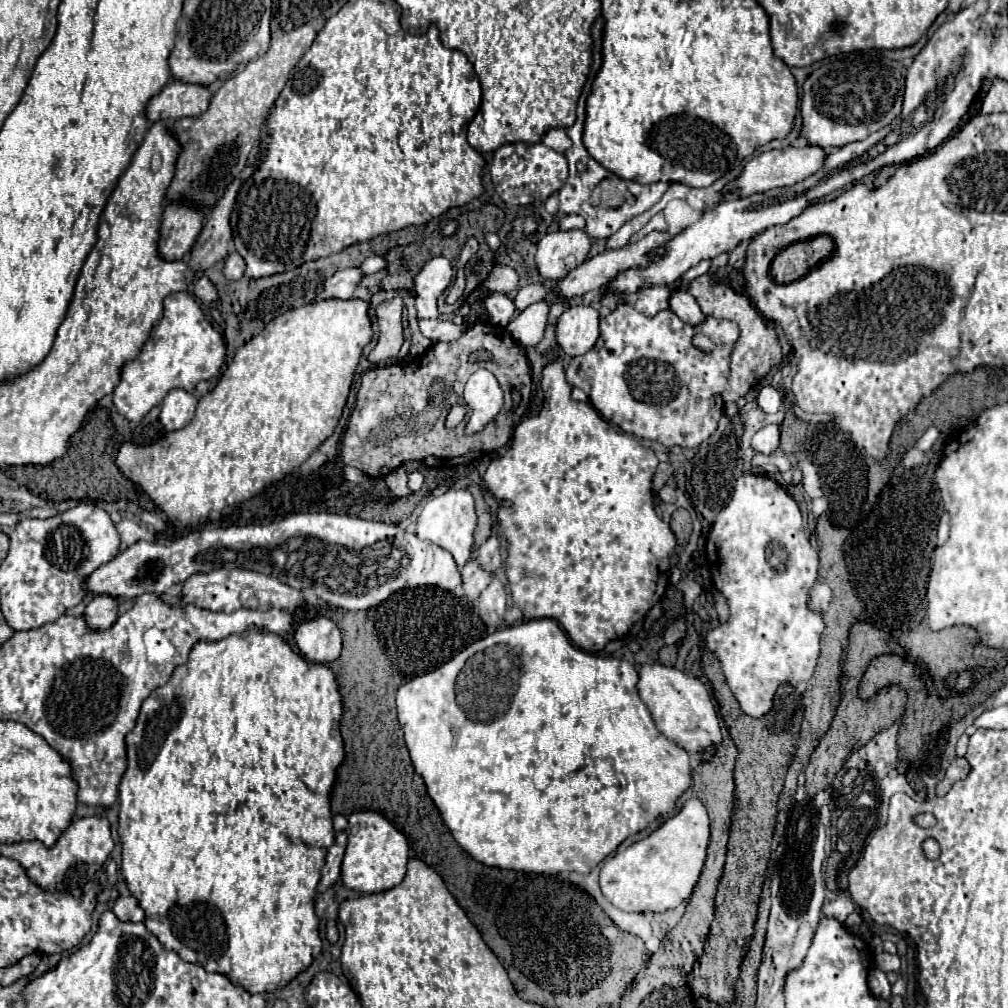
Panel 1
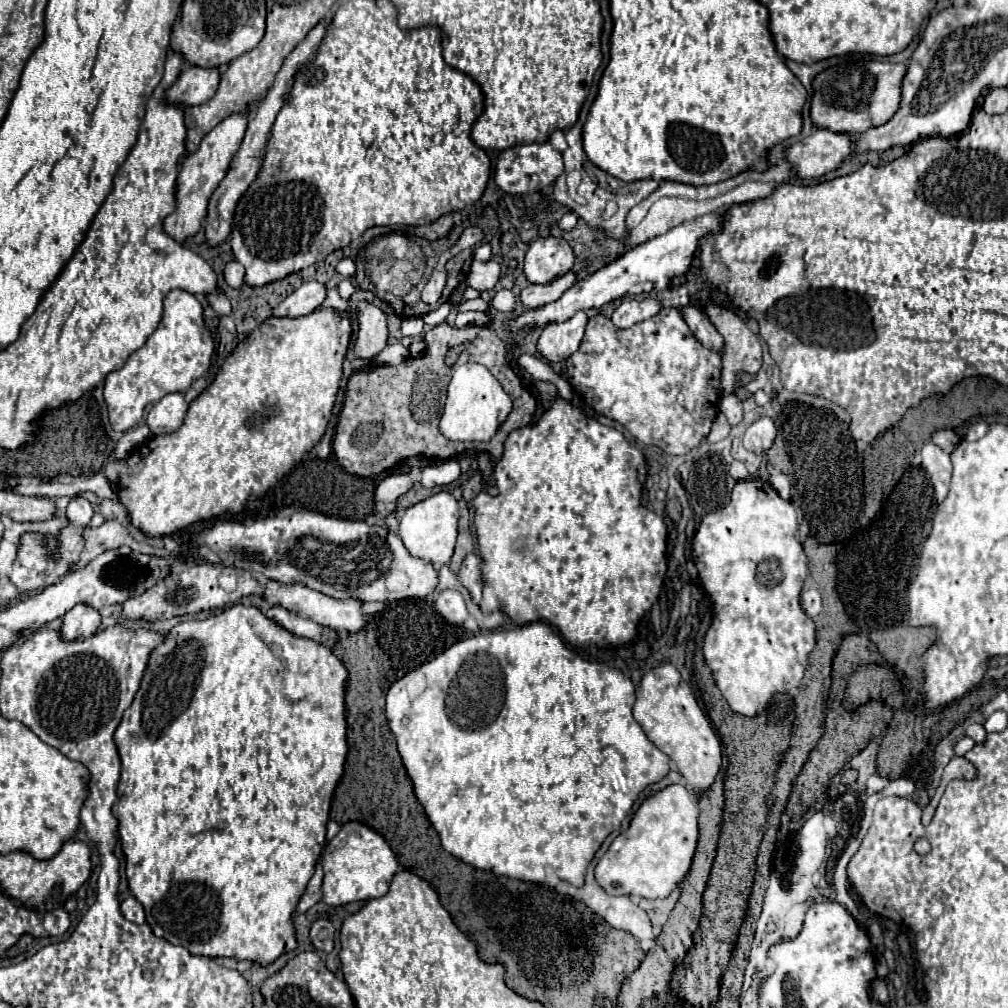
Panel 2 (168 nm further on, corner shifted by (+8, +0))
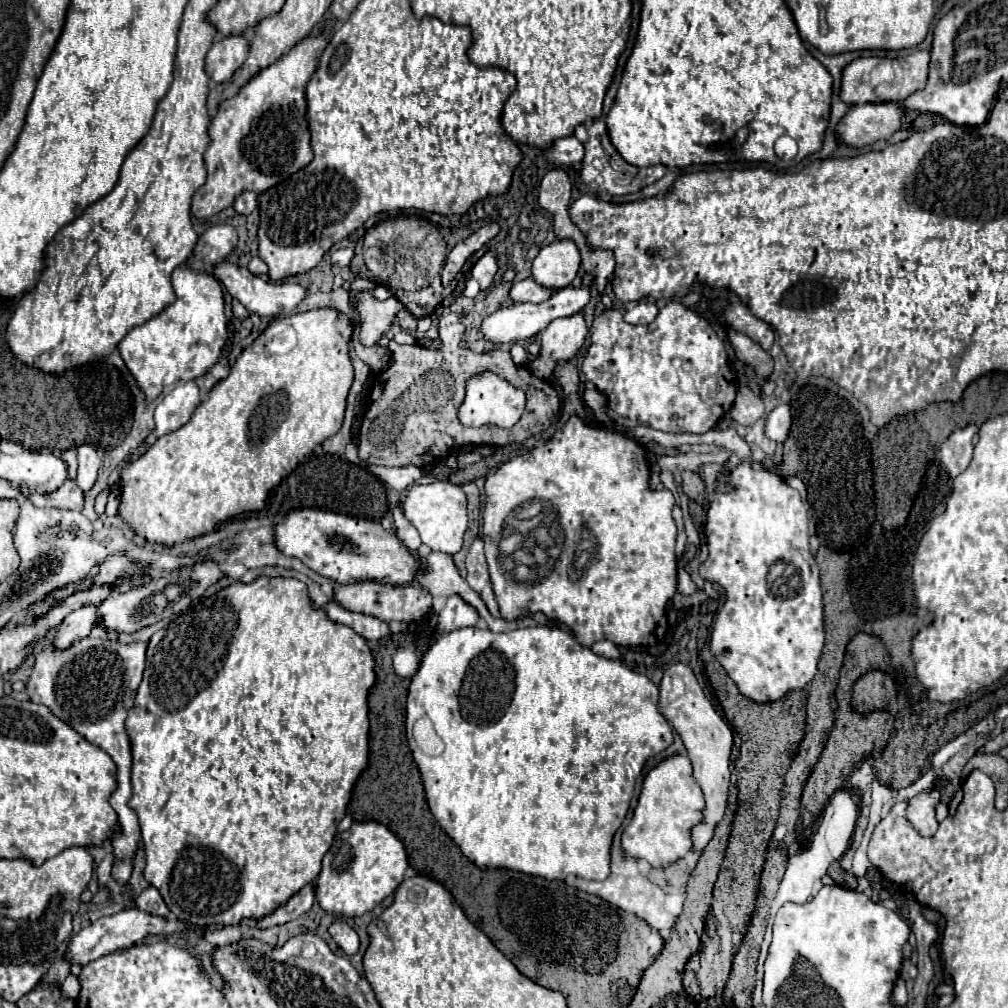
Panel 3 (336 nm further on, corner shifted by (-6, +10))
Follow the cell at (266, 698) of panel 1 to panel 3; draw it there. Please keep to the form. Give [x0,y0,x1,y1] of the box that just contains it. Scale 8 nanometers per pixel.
[127,577,375,925]

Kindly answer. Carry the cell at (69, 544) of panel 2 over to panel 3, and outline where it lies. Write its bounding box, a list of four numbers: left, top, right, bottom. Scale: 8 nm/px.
[77,443,101,493]

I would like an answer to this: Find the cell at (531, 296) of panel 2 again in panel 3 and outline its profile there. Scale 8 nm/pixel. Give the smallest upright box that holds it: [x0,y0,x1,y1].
[509,279,553,303]

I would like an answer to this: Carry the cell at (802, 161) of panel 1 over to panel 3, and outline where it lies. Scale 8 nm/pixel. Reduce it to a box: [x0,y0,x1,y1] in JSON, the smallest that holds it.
[837,103,905,147]

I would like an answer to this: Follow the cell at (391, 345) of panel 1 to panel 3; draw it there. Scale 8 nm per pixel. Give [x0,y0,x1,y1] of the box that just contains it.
[355,291,401,345]

